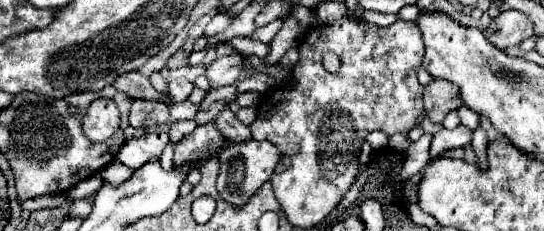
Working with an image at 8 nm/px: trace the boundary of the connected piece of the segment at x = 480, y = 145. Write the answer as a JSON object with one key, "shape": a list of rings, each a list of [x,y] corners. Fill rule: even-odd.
{"shape":[[[477,128],[475,130],[475,134],[473,134],[473,148],[475,148],[475,152],[477,152],[477,156],[479,156],[479,162],[477,162],[477,166],[479,168],[487,168],[487,158],[485,158],[485,150],[487,150],[487,132],[483,130],[483,128]]]}

